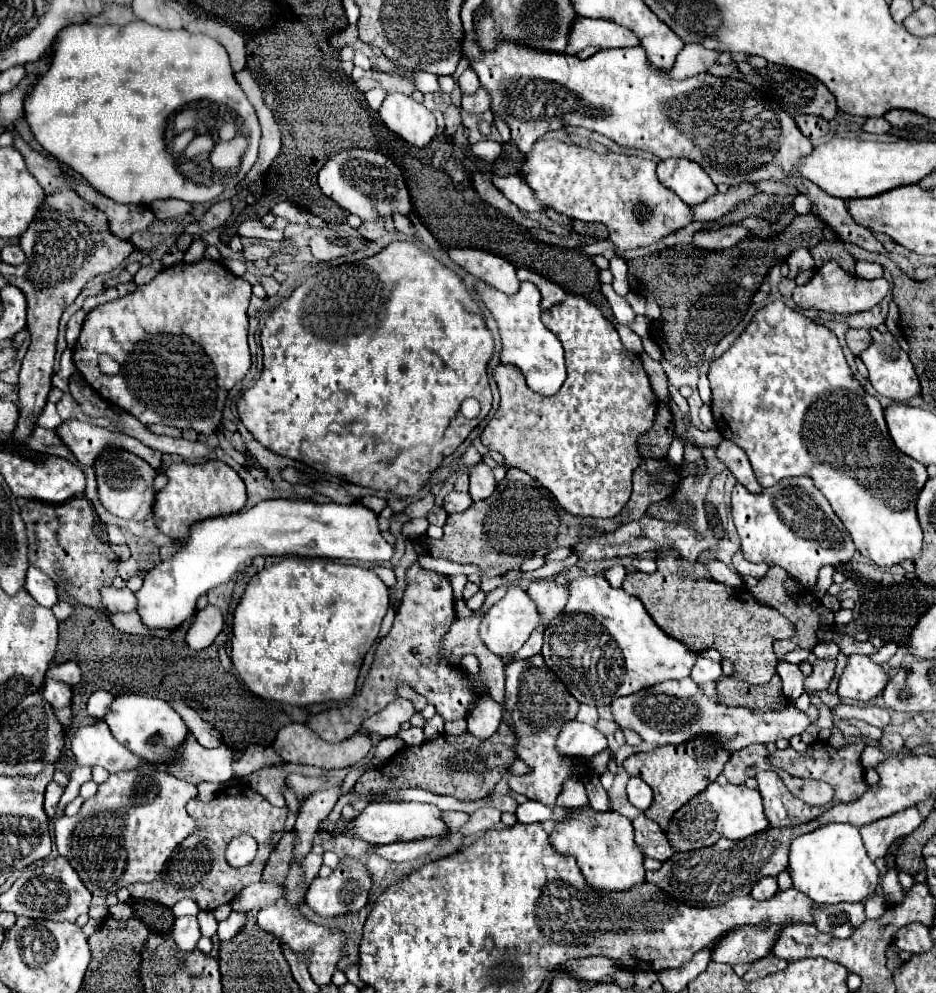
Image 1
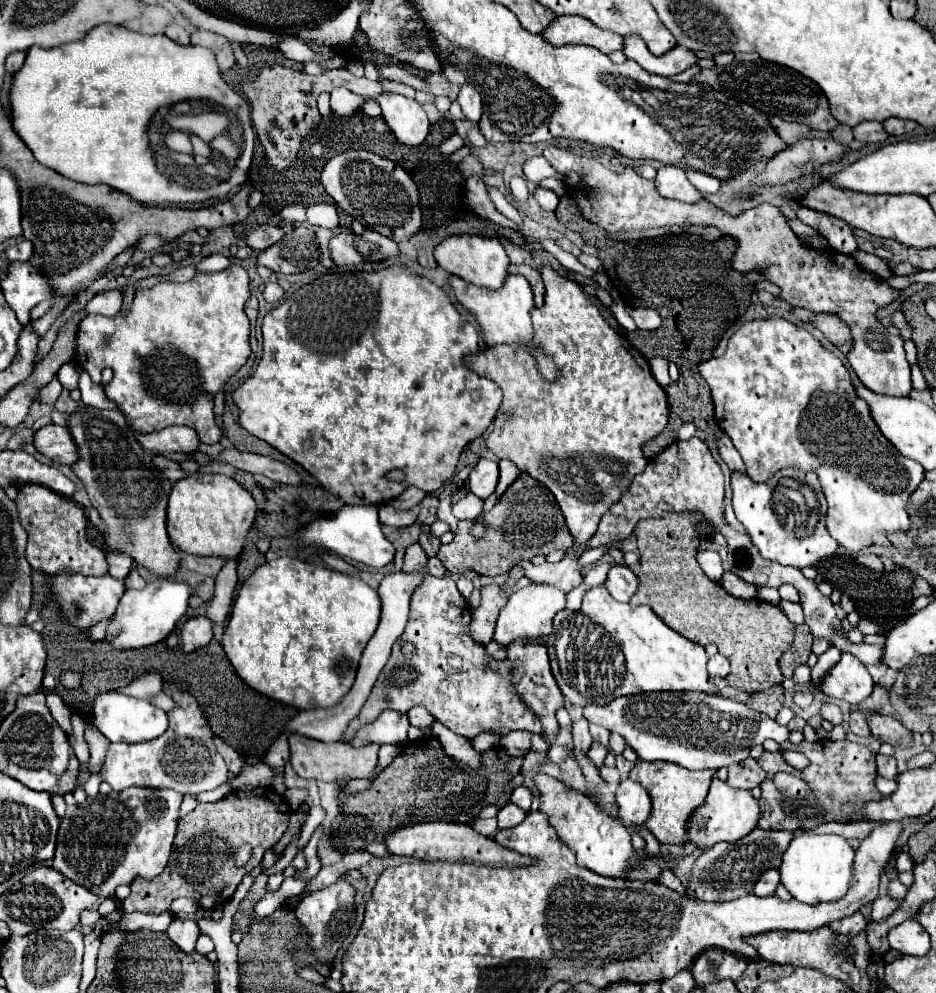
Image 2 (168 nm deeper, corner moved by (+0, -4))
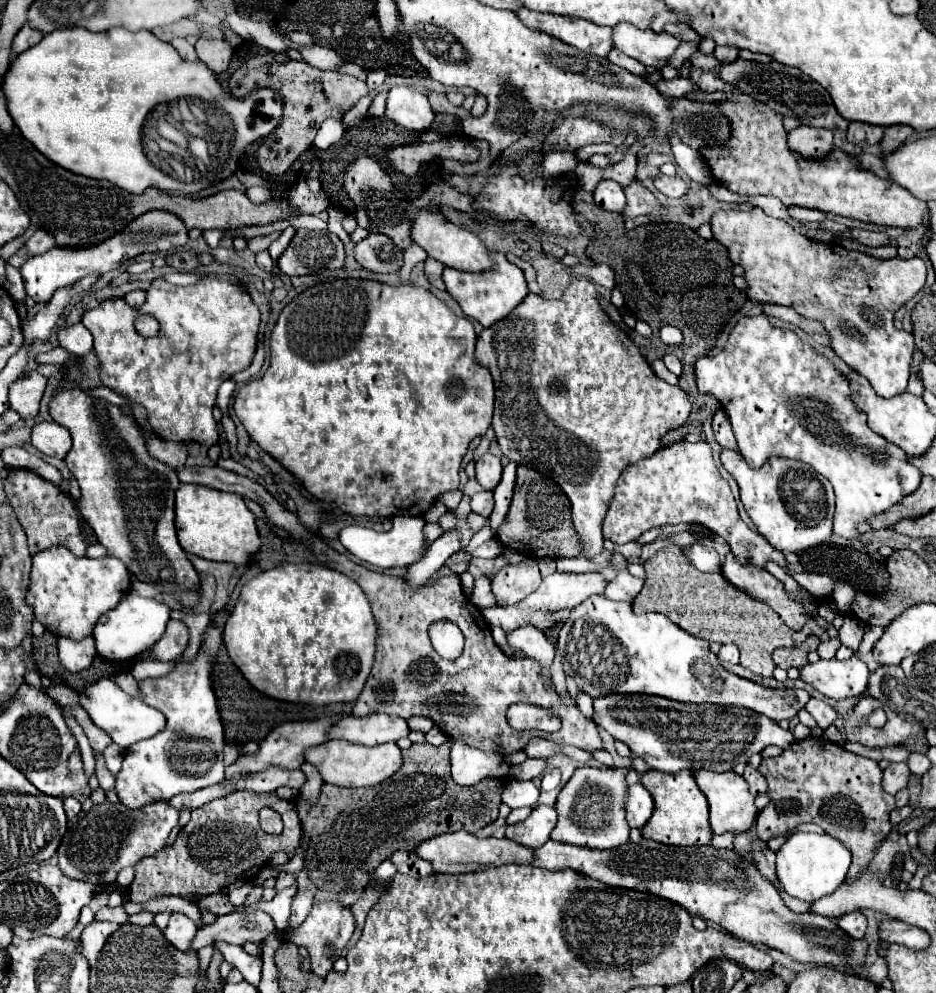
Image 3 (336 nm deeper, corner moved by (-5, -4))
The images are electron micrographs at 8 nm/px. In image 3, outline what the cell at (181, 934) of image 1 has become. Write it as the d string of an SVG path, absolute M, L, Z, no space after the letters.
M172 913L170 915L170 921L168 921L168 931L164 929L162 933L166 935L166 939L180 951L188 951L190 949L190 943L196 935L198 927L194 925L192 919L188 919L186 915L182 913Z

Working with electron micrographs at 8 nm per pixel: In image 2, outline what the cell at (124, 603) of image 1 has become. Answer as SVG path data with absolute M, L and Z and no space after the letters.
M57 575L51 579L51 587L59 599L61 611L77 625L77 627L91 627L103 619L109 619L115 615L117 603L121 599L121 595L125 593L125 585L123 581L113 579L111 575L103 575L103 577L85 577L85 575Z

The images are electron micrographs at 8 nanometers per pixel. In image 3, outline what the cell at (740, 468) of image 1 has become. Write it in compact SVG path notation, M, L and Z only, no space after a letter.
M718 409L718 413L714 413L712 429L714 429L716 441L718 441L722 447L736 449L736 439L734 439L734 433L732 433L732 427L730 427L730 419L728 419L726 411Z

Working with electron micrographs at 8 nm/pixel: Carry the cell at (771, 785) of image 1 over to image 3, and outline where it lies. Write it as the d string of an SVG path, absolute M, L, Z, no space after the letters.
M806 737L802 741L794 741L788 749L782 751L782 755L772 759L762 759L758 771L768 781L768 795L772 801L756 817L758 837L762 841L768 841L772 837L784 835L788 829L800 823L818 823L824 829L824 833L842 841L852 851L852 865L850 865L846 883L850 883L850 879L854 879L854 875L858 875L862 867L870 865L880 843L892 831L892 825L888 823L888 815L892 809L896 809L896 805L894 805L894 797L888 795L880 785L882 769L878 767L878 763L872 759L854 755L840 745L830 743L824 737Z

